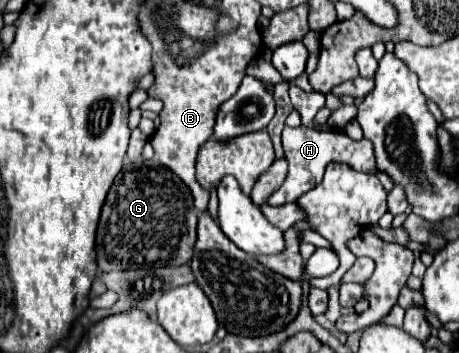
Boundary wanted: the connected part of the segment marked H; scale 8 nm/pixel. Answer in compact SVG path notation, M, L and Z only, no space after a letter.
M286 126L282 132L282 146L284 146L284 158L288 160L288 176L284 184L270 194L268 202L272 206L296 202L296 198L300 198L302 194L318 186L328 162L348 164L356 172L364 172L364 174L380 174L380 170L376 168L376 156L374 156L372 142L368 138L352 140L342 130L336 132L336 130L314 130L308 126L298 126L298 128Z

